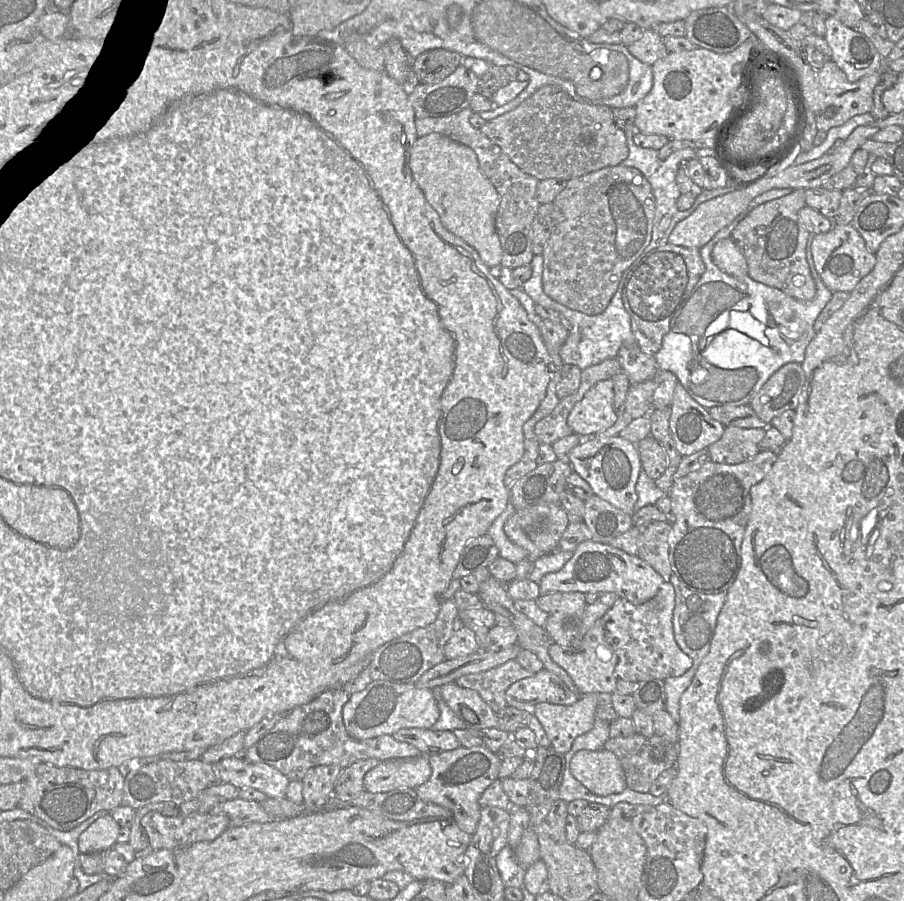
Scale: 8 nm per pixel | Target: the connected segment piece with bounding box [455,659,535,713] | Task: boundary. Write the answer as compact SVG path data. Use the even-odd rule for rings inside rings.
M513 659L483 672L461 676L455 683L477 691L492 710L498 713L507 706L505 693L510 685L534 674Z

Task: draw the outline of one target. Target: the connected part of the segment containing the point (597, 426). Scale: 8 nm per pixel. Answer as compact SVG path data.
M611 379L596 383L570 411L567 424L573 434L591 438L610 428L617 420Z

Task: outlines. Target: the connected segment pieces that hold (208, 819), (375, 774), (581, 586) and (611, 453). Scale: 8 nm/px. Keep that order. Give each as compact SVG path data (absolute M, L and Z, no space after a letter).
M152 811L143 816L141 825L147 833L150 850L158 851L213 841L230 828L230 820L226 815L209 813L169 817Z
M419 755L381 761L365 774L364 790L371 793L385 793L398 788L417 788L431 776L432 769L428 757Z
M593 540L580 543L573 556L557 572L547 573L540 582L541 594L552 592L613 592L634 605L652 599L664 579L648 563L637 555L631 555L609 544Z
M620 436L607 439L583 439L570 451L569 463L573 471L589 483L595 495L623 512L633 515L634 505L638 499L636 483L642 470L636 444Z

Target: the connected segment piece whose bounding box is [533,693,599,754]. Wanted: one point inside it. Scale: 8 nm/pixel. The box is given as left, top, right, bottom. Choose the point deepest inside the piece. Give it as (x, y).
(563, 724)

